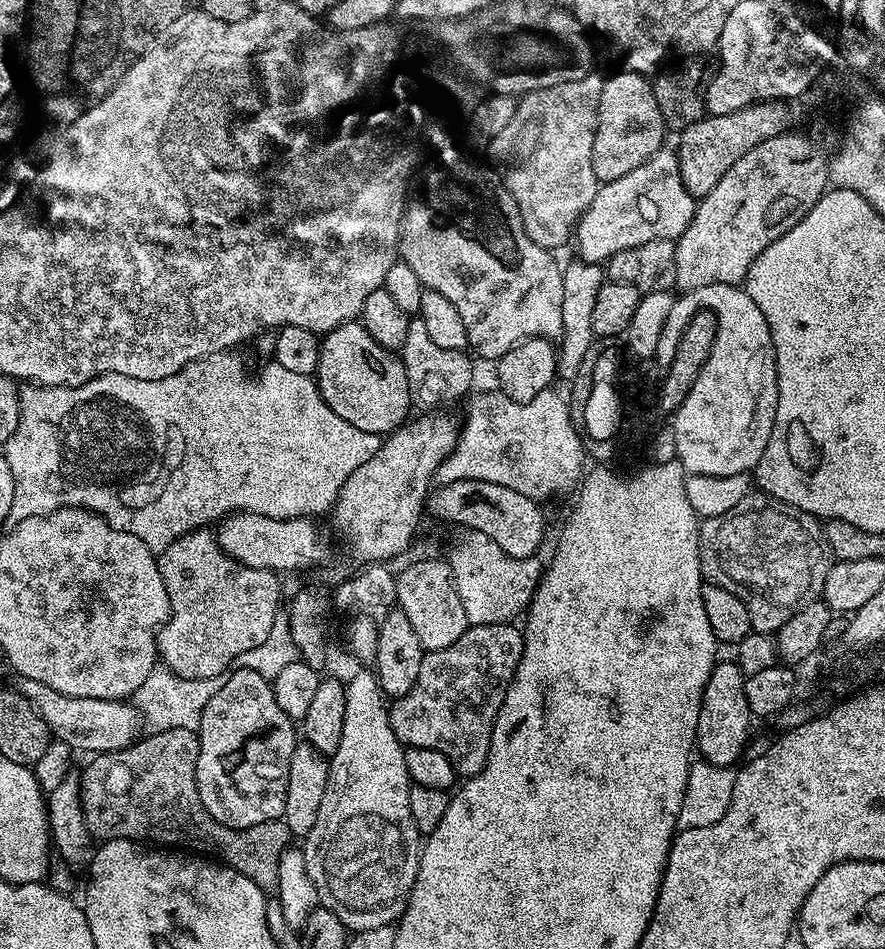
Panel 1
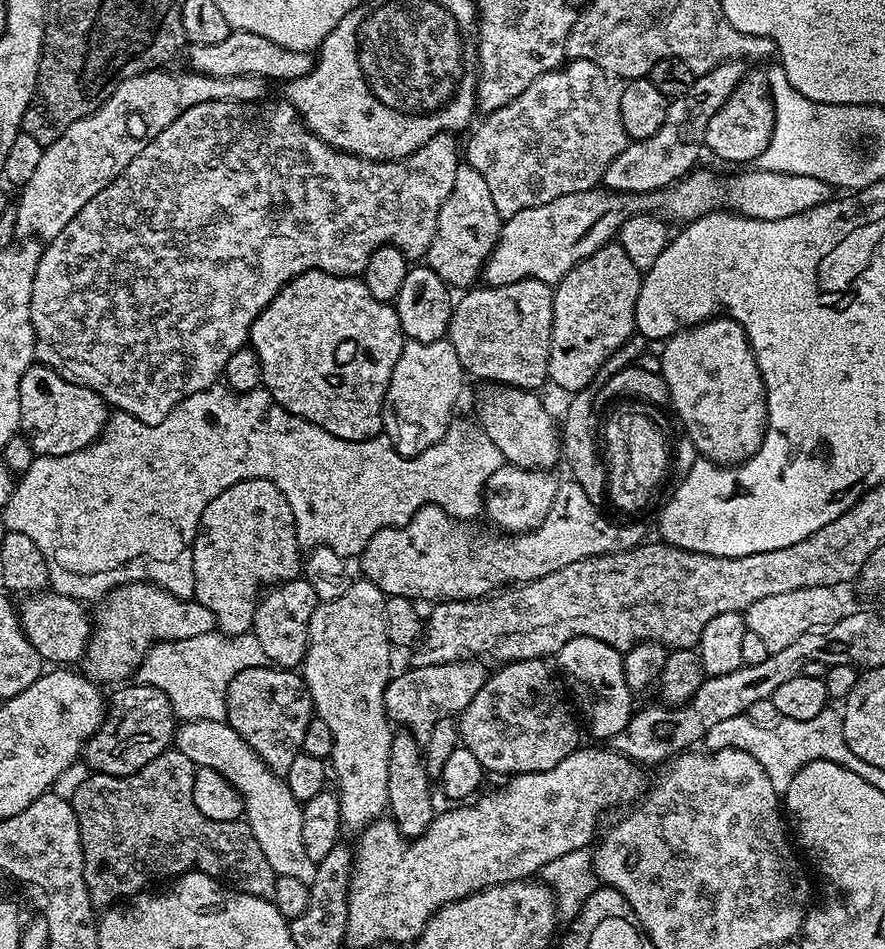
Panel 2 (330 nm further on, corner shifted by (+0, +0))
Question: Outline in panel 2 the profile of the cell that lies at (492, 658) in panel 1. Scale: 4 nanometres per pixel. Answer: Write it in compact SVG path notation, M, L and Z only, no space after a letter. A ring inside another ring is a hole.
M543 659L513 660L497 667L500 669L480 684L478 694L459 713L459 743L482 762L485 773L550 770L581 743L572 712L544 664Z

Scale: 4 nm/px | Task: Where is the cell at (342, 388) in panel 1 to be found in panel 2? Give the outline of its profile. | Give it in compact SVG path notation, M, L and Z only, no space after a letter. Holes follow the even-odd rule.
M315 268L282 286L280 293L258 314L250 347L258 354L263 387L278 406L343 440L371 440L381 435L386 390L405 339L395 307L389 301L374 298L363 279L335 276Z

